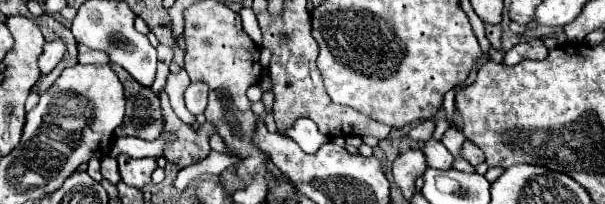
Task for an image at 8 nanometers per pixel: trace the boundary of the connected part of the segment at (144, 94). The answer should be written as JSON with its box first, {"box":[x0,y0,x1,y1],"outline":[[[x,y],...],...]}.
{"box":[112,65,164,141],"outline":[[[112,65],[120,83],[126,89],[126,115],[122,125],[116,129],[116,137],[138,137],[154,141],[164,129],[164,117],[158,95],[132,79],[122,67]]]}

